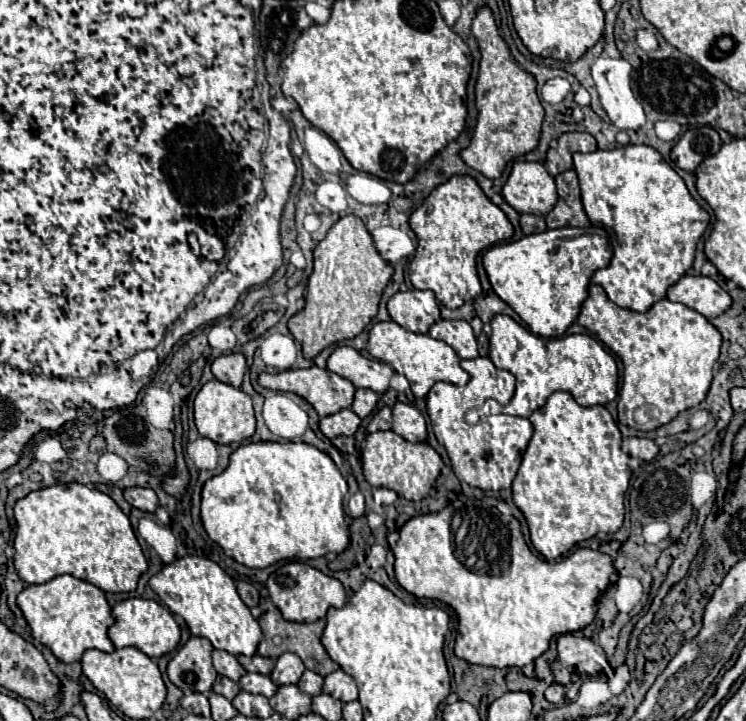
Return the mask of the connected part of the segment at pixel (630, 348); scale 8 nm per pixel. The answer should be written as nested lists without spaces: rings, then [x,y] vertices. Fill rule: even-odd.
[[[590,286],[588,298],[582,304],[582,310],[578,316],[578,324],[588,328],[592,334],[596,334],[596,338],[602,344],[606,344],[624,364],[622,390],[619,390],[617,398],[620,424],[626,424],[626,426],[636,428],[636,430],[654,430],[654,428],[660,428],[662,424],[668,424],[670,420],[674,420],[680,412],[698,406],[706,398],[710,382],[712,382],[714,364],[720,356],[722,336],[716,330],[716,326],[710,320],[706,320],[702,314],[686,308],[684,304],[676,304],[670,300],[660,300],[648,312],[640,314],[640,312],[626,310],[626,308],[620,308],[614,302],[610,302],[610,298],[606,296],[606,292],[600,286]],[[644,404],[656,406],[660,416],[656,420],[646,422],[646,424],[638,424],[634,420],[634,410],[644,406]]]

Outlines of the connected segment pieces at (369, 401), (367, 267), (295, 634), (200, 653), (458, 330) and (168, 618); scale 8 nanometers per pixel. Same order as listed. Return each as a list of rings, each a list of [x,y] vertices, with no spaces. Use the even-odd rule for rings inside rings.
[[[358,388],[356,390],[356,396],[354,396],[354,404],[352,404],[352,410],[360,416],[360,418],[366,418],[378,404],[378,394],[374,390],[366,390],[366,388]]]
[[[358,216],[340,218],[314,250],[314,270],[308,278],[306,306],[288,320],[290,334],[302,346],[306,360],[316,358],[326,346],[358,336],[378,314],[382,292],[394,268],[378,254],[370,232]]]
[[[272,608],[272,610],[264,612],[264,614],[258,618],[258,622],[260,622],[260,628],[262,628],[262,632],[264,632],[264,638],[262,638],[260,646],[258,646],[258,652],[260,652],[262,656],[276,660],[276,658],[278,658],[280,654],[284,654],[284,652],[294,652],[294,654],[298,654],[298,656],[302,658],[302,662],[304,662],[304,666],[306,666],[308,670],[316,670],[316,672],[322,674],[322,676],[328,676],[328,674],[332,674],[332,672],[336,672],[336,670],[340,668],[340,666],[326,654],[326,650],[324,650],[324,646],[322,646],[322,642],[320,642],[320,636],[322,636],[322,630],[324,630],[324,620],[312,622],[312,624],[296,624],[296,622],[284,620],[282,614],[280,614],[276,608]],[[316,662],[320,664],[320,668],[314,666]]]
[[[190,636],[190,640],[180,646],[168,662],[166,674],[170,682],[184,694],[210,692],[218,676],[212,668],[212,650],[214,648],[206,638]]]
[[[438,320],[430,332],[432,338],[446,342],[456,350],[460,358],[476,358],[478,346],[472,332],[472,326],[466,320]]]
[[[128,598],[112,608],[112,616],[114,616],[114,624],[108,628],[108,638],[116,648],[132,646],[150,658],[160,658],[164,654],[170,654],[180,642],[180,626],[174,620],[172,612],[154,600]]]

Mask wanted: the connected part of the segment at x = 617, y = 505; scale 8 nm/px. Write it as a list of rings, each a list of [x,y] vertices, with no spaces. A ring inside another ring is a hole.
[[[554,392],[548,402],[534,410],[528,420],[534,426],[534,436],[512,482],[512,494],[514,504],[522,510],[528,522],[532,546],[546,560],[554,560],[566,554],[578,542],[588,540],[598,532],[616,532],[624,520],[624,494],[630,484],[630,456],[622,452],[622,434],[610,412],[604,406],[584,408],[568,392]]]

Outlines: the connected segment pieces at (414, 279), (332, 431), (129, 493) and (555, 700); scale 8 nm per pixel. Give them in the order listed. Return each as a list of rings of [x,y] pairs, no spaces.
[[[452,176],[434,188],[424,204],[412,212],[410,228],[418,238],[416,256],[408,266],[410,282],[416,290],[432,290],[446,308],[460,308],[482,292],[476,270],[478,254],[514,234],[506,214],[488,200],[470,176]]]
[[[340,410],[332,416],[320,418],[320,432],[328,440],[334,440],[338,436],[354,436],[358,426],[360,426],[360,418],[352,410]]]
[[[128,488],[124,490],[124,498],[130,506],[142,512],[154,512],[158,508],[158,496],[150,488]]]
[[[552,683],[546,690],[546,700],[552,704],[562,704],[565,701],[566,688],[562,684]]]

